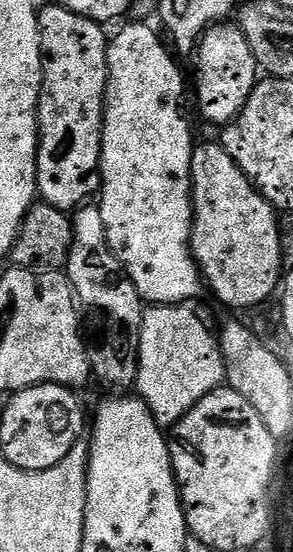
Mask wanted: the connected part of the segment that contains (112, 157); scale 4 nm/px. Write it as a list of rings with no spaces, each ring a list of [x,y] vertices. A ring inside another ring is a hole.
[[[149,23],[133,24],[137,25],[125,25],[117,34],[112,34],[107,51],[109,78],[105,88],[105,126],[101,132],[99,208],[103,227],[107,227],[107,243],[131,283],[135,283],[142,301],[150,306],[185,305],[193,303],[189,301],[195,300],[201,289],[203,293],[201,270],[189,246],[193,230],[191,159],[195,140],[193,129],[181,110],[185,77],[173,62],[174,54],[162,34]]]

